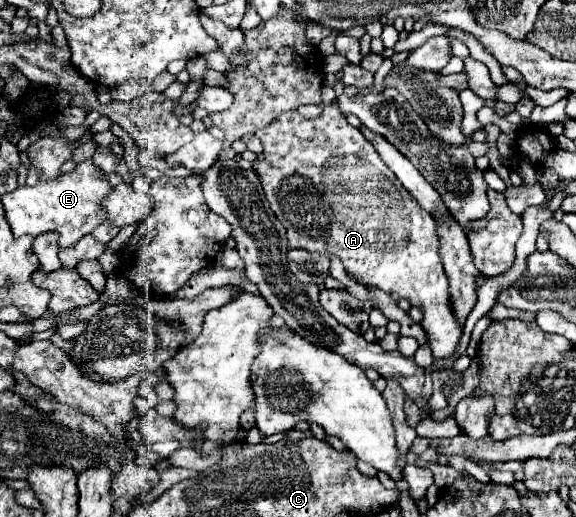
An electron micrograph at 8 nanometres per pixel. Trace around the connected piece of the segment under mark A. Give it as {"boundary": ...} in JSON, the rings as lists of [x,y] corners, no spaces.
{"boundary":[[[328,103],[324,111],[312,121],[302,119],[296,111],[288,111],[286,115],[278,117],[272,125],[258,129],[256,137],[262,141],[264,157],[252,167],[262,181],[264,195],[272,211],[286,227],[288,245],[294,249],[300,247],[306,251],[316,251],[328,259],[338,257],[344,263],[346,275],[352,281],[364,287],[386,291],[388,295],[396,293],[398,297],[408,299],[410,305],[422,309],[422,327],[426,329],[426,335],[430,339],[434,361],[442,361],[444,371],[450,377],[450,381],[442,387],[444,397],[450,399],[450,395],[460,387],[462,379],[462,373],[454,369],[454,355],[460,345],[462,323],[456,319],[452,311],[448,277],[438,255],[440,237],[436,233],[434,219],[414,203],[410,193],[402,187],[402,183],[398,183],[396,175],[382,163],[374,147],[360,133],[360,129],[352,127],[346,121],[346,117],[334,107],[334,103]]]}

